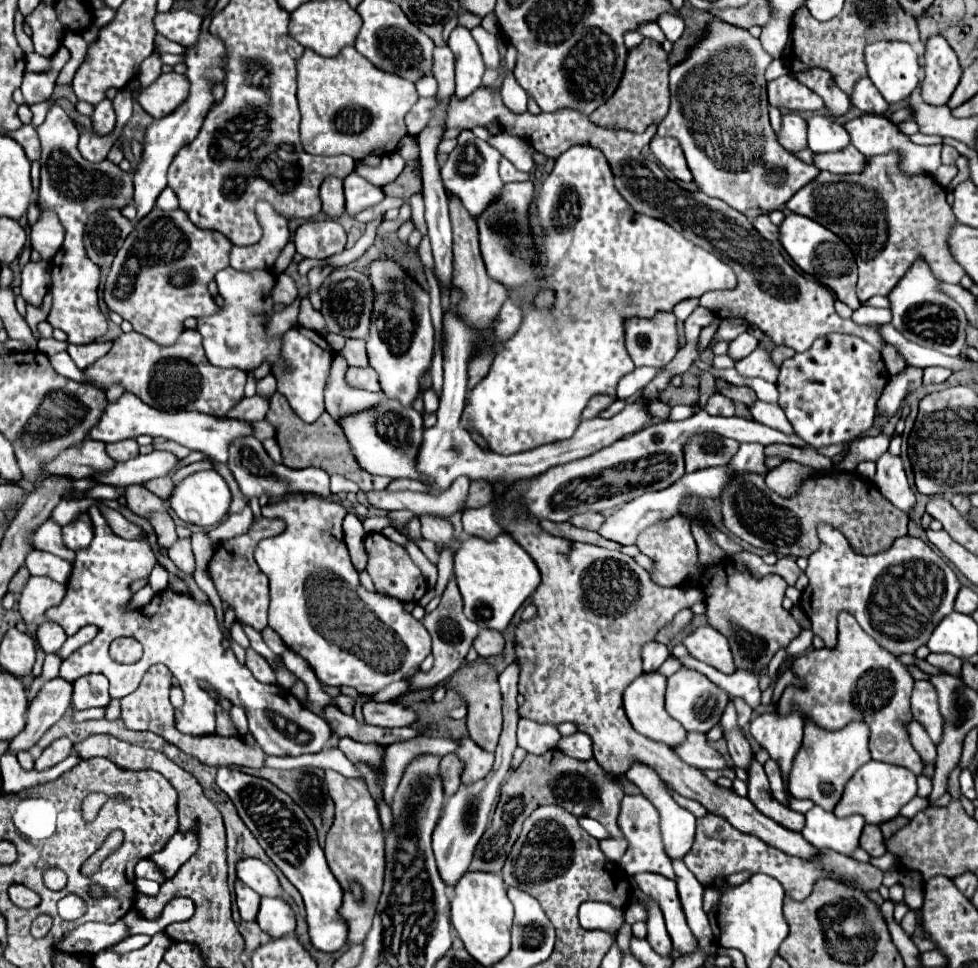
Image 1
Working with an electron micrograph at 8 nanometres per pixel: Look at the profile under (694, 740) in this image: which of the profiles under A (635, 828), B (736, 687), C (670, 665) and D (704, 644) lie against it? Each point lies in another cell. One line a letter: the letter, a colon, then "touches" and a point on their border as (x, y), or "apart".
A: apart
B: apart
C: apart
D: apart

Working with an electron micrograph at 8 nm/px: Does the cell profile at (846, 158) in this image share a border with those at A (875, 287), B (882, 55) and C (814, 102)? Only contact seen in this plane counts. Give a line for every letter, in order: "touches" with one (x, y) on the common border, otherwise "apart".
A: touches (847, 173)
B: apart
C: apart

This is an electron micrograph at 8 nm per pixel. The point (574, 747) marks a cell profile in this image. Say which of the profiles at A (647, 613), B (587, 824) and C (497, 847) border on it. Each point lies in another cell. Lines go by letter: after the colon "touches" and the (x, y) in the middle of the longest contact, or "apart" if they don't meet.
A: touches (590, 739)
B: apart
C: touches (572, 756)

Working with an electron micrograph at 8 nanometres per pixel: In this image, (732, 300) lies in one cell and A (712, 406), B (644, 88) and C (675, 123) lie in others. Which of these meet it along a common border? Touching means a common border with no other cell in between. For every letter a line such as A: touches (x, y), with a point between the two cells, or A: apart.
A: apart
B: touches (619, 127)
C: touches (720, 199)

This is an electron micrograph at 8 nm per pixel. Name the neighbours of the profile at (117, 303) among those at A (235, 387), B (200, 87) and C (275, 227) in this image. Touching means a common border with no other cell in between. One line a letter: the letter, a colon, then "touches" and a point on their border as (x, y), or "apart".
A: touches (155, 341)
B: touches (144, 216)
C: touches (230, 256)

